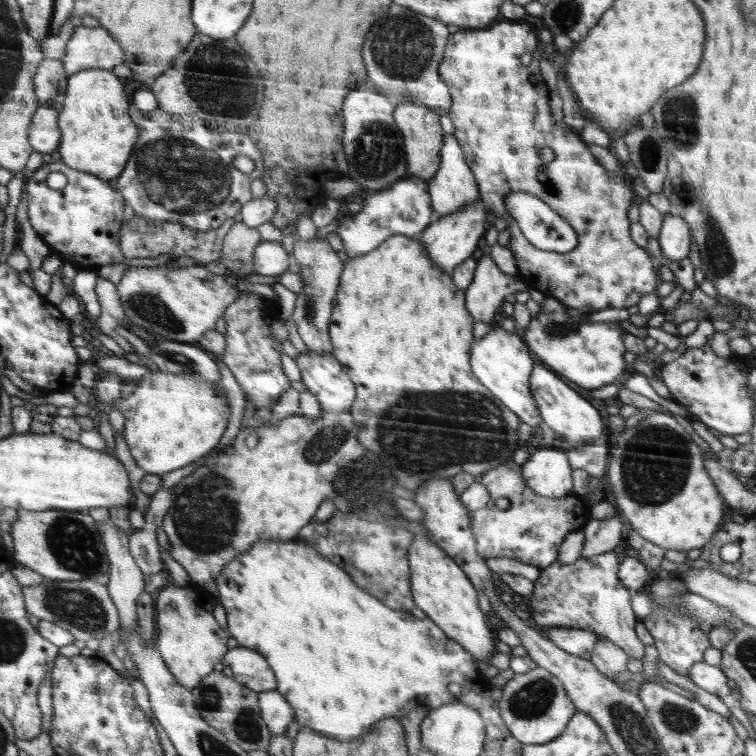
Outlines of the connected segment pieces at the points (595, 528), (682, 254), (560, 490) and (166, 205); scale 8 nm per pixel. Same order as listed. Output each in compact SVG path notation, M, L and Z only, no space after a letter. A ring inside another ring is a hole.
M618 510L617 513L614 518L606 518L606 520L594 518L585 525L582 530L585 540L580 560L588 560L590 557L610 552L623 543L624 522L621 512Z
M666 213L656 238L661 256L672 262L686 258L690 252L690 231L688 222L681 215Z
M540 445L521 466L528 485L546 498L562 498L572 494L572 466L562 450Z
M134 108L134 120L142 126L142 142L138 142L138 150L134 150L134 158L130 158L130 166L126 166L126 174L108 183L117 189L125 198L125 204L133 210L133 216L183 224L192 230L206 232L222 226L229 218L236 216L248 201L252 201L250 182L262 179L265 174L265 157L260 148L244 134L237 132L220 132L208 129L204 120L193 115L166 113L156 109L142 112ZM236 154L245 154L254 160L256 170L252 174L242 174L232 168L232 160Z

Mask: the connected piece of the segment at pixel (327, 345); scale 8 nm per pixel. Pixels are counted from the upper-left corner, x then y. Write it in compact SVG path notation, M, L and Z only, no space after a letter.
M312 239L312 241L302 241L294 243L292 261L300 264L300 274L305 282L303 289L296 292L296 309L290 317L294 320L298 334L308 346L308 350L313 350L318 354L331 354L333 346L329 337L329 326L333 310L333 302L339 285L339 278L344 265L338 253L330 247L327 239Z

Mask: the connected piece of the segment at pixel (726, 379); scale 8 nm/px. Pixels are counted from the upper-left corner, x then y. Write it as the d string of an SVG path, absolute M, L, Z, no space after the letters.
M707 343L702 347L685 348L679 358L672 362L664 363L660 369L662 379L670 391L672 400L685 406L687 412L690 412L691 416L696 416L700 422L706 424L708 429L714 428L724 435L733 436L735 434L744 434L754 426L754 412L752 412L754 404L752 404L752 400L748 396L748 390L744 386L746 378L736 368L732 357L734 357L733 354L728 357L716 356L710 350L710 344Z

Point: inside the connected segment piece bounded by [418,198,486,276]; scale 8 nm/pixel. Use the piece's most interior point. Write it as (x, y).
(450, 241)

